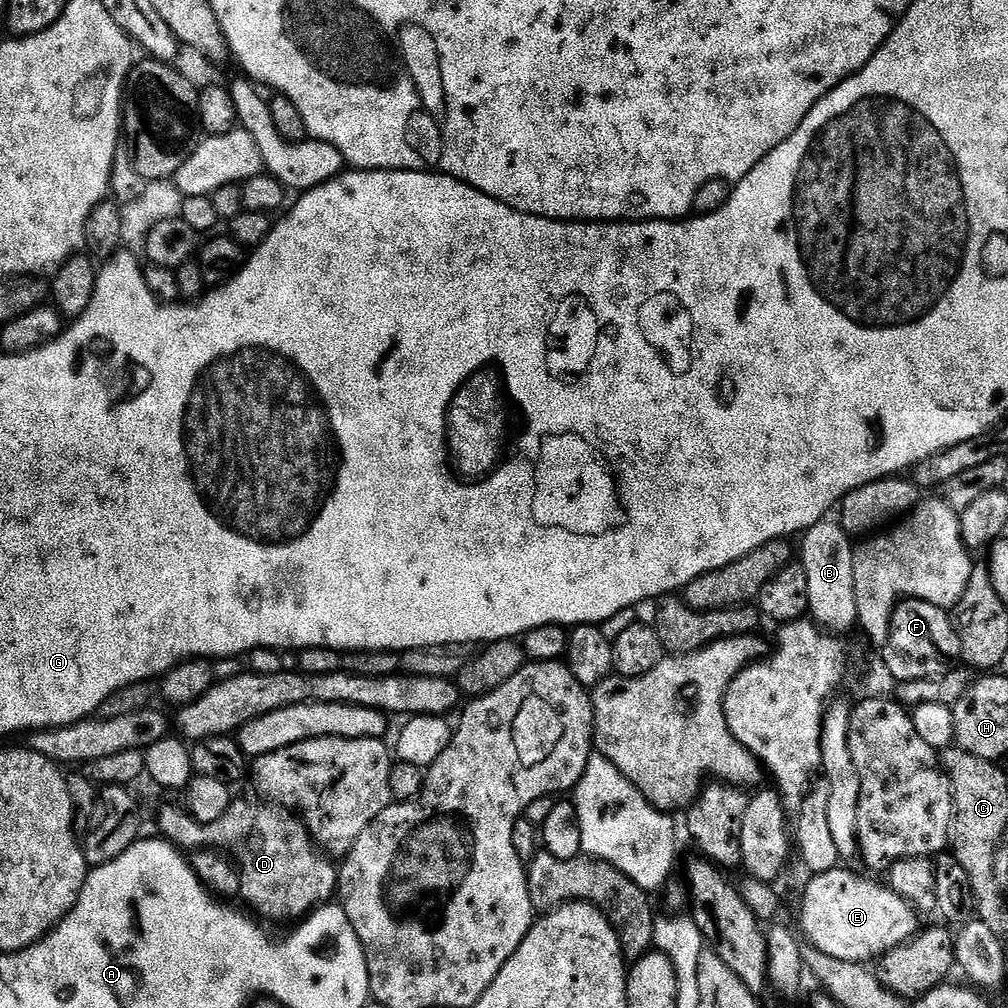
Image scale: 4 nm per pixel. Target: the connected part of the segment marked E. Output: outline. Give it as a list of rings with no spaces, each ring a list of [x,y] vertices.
[[[841,866],[809,879],[800,900],[799,931],[807,943],[830,959],[842,958],[842,962],[867,965],[916,935],[918,913],[891,888],[879,888],[874,881],[847,872],[846,868]]]

